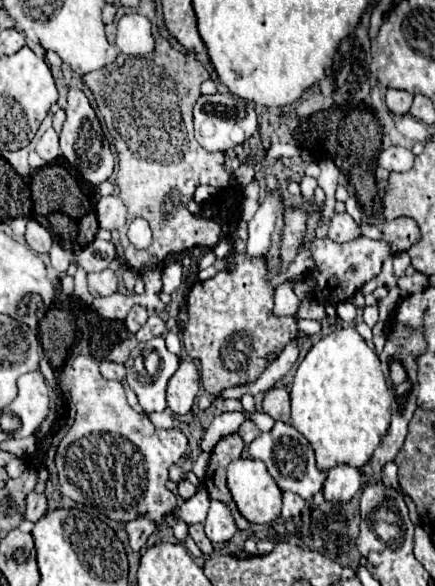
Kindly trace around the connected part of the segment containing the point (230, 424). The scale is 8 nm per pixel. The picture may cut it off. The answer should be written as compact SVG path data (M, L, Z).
M227 412L227 414L219 414L213 418L211 426L205 430L205 436L201 438L201 452L211 452L211 440L217 442L221 440L225 434L229 432L237 432L239 426L245 422L247 418L241 412Z

